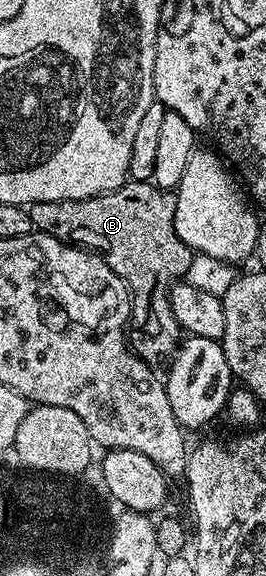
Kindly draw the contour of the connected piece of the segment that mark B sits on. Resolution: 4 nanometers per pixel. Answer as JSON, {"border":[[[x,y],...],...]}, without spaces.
{"border":[[[127,180],[126,184],[120,186],[119,189],[102,193],[98,197],[89,197],[79,201],[45,201],[29,206],[29,211],[37,232],[46,233],[50,237],[85,247],[99,254],[102,260],[108,263],[108,267],[112,267],[112,271],[120,275],[120,279],[130,290],[132,298],[128,322],[128,344],[134,354],[147,363],[162,360],[165,362],[167,358],[173,358],[178,352],[180,330],[176,315],[172,311],[170,290],[172,283],[185,278],[188,267],[194,262],[196,256],[194,250],[189,249],[183,243],[180,235],[176,235],[175,194],[150,181]]]}

